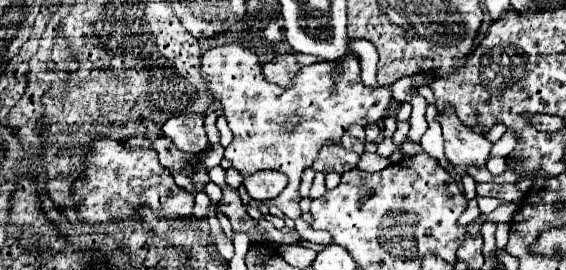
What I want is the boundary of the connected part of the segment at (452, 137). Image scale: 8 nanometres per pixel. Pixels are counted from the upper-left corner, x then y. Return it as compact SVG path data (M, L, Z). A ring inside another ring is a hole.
M447 106L437 114L437 122L443 128L445 138L445 156L457 170L457 174L465 174L467 166L481 166L487 162L491 152L491 142L481 134L467 130L469 126L461 124L455 110Z

